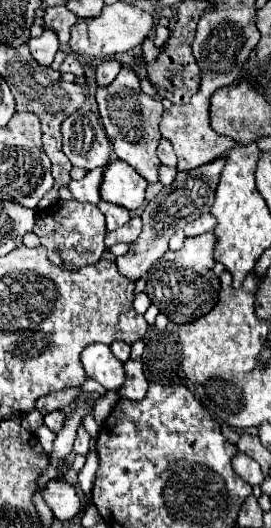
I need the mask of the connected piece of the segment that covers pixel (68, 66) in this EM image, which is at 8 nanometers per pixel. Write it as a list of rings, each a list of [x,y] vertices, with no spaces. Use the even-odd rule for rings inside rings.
[[[67,55],[65,57],[65,61],[61,63],[61,67],[59,67],[59,73],[73,73],[73,75],[77,75],[77,77],[83,77],[83,69],[81,69],[81,63],[73,57],[73,55]]]

